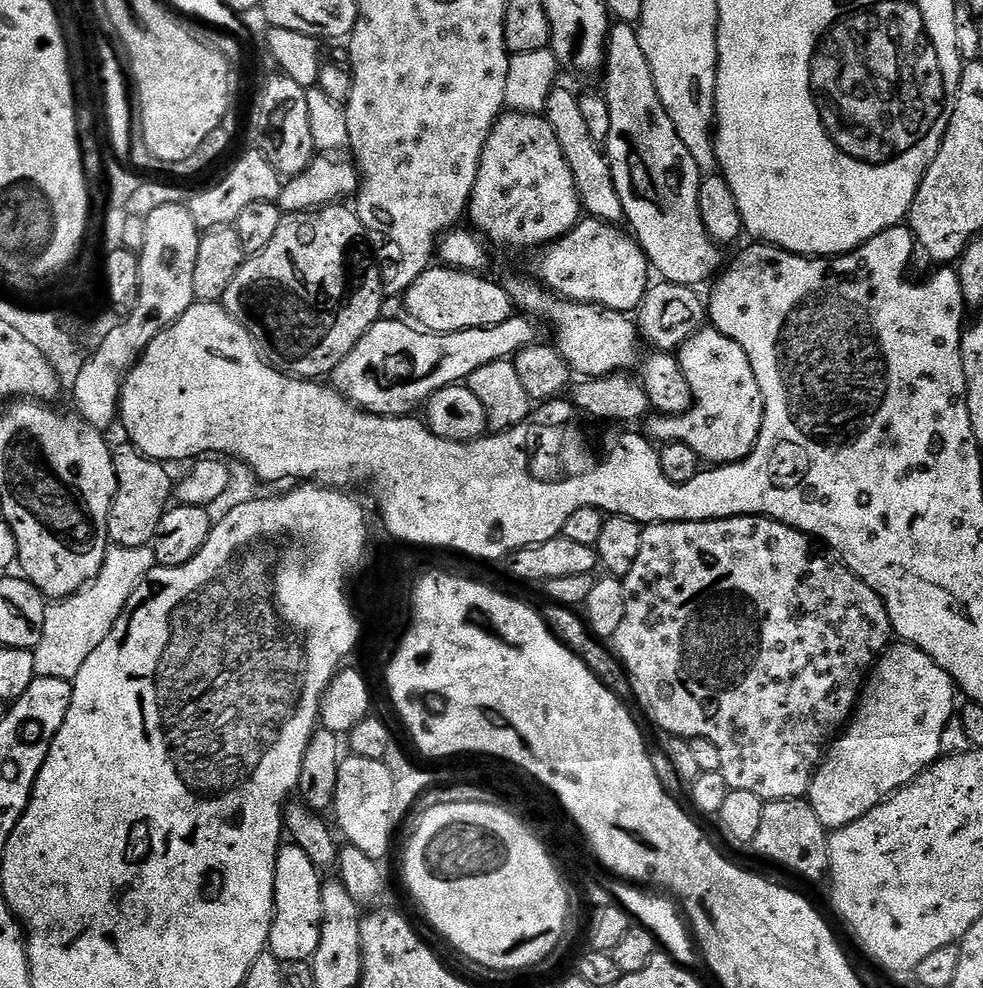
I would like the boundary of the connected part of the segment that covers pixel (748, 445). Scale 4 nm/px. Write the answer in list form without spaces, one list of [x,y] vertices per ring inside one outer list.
[[[711,326],[701,327],[678,349],[680,372],[686,374],[686,382],[690,382],[692,404],[679,416],[656,414],[649,422],[647,435],[661,445],[685,444],[698,454],[701,461],[708,466],[736,464],[751,454],[758,442],[758,434],[764,421],[764,403],[762,390],[758,390],[758,378],[754,378],[754,370],[750,370],[750,358],[746,358],[746,350],[738,346],[726,334]]]

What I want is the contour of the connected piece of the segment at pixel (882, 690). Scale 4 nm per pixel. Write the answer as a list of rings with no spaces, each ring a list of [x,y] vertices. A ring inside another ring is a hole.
[[[893,643],[877,659],[861,691],[860,699],[856,702],[851,720],[825,751],[806,797],[825,828],[845,828],[850,822],[870,814],[874,806],[911,784],[931,764],[941,759],[940,747],[944,744],[944,731],[947,730],[948,723],[951,720],[953,723],[954,720],[956,696],[958,697],[958,689],[946,670],[937,666],[915,644]]]

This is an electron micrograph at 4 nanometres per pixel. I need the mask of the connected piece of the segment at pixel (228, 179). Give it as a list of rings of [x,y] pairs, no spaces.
[[[248,150],[248,153],[221,178],[220,184],[200,192],[192,201],[187,201],[190,218],[200,227],[201,233],[211,232],[213,228],[235,225],[238,214],[254,202],[276,202],[280,199],[282,177],[276,167],[261,152]]]

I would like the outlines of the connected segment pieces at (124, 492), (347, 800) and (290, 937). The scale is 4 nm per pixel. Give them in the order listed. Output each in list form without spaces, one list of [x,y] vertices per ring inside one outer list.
[[[131,442],[115,445],[112,457],[116,467],[116,497],[112,499],[112,509],[108,515],[108,539],[115,546],[149,546],[155,541],[158,522],[162,522],[164,513],[170,507],[174,496],[174,480],[168,477],[168,472],[159,460],[144,456]]]
[[[355,754],[345,755],[338,766],[338,790],[334,794],[332,808],[334,813],[336,812],[334,824],[339,835],[347,843],[358,846],[358,850],[362,850],[362,854],[370,854],[370,858],[383,861],[384,855],[392,848],[392,819],[398,814],[394,777],[385,761],[360,757]]]
[[[288,842],[281,847],[276,856],[276,874],[274,876],[274,906],[272,929],[268,939],[268,948],[280,960],[311,961],[318,950],[322,938],[324,918],[322,910],[322,872],[310,862],[306,850],[297,844]]]

